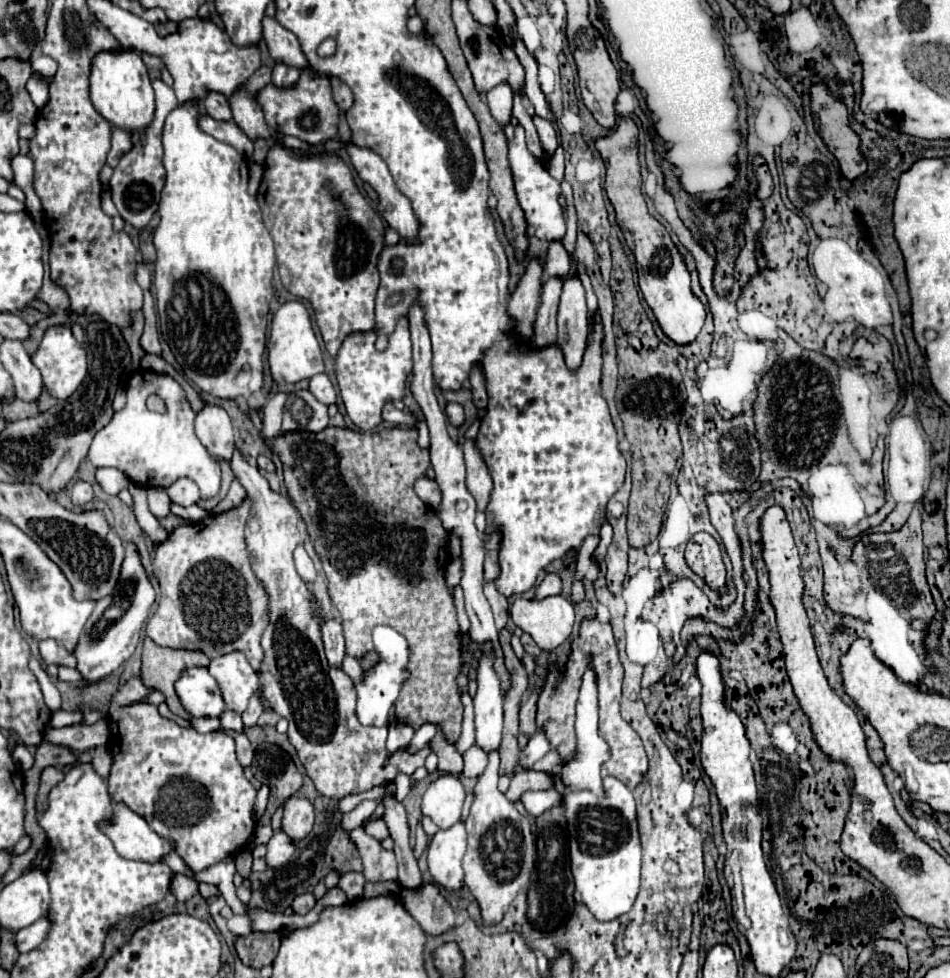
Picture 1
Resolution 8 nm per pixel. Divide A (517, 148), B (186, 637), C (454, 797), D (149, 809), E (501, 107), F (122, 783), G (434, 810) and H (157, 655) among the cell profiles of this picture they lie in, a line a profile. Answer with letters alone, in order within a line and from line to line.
A
B
C G
D F
E
H

